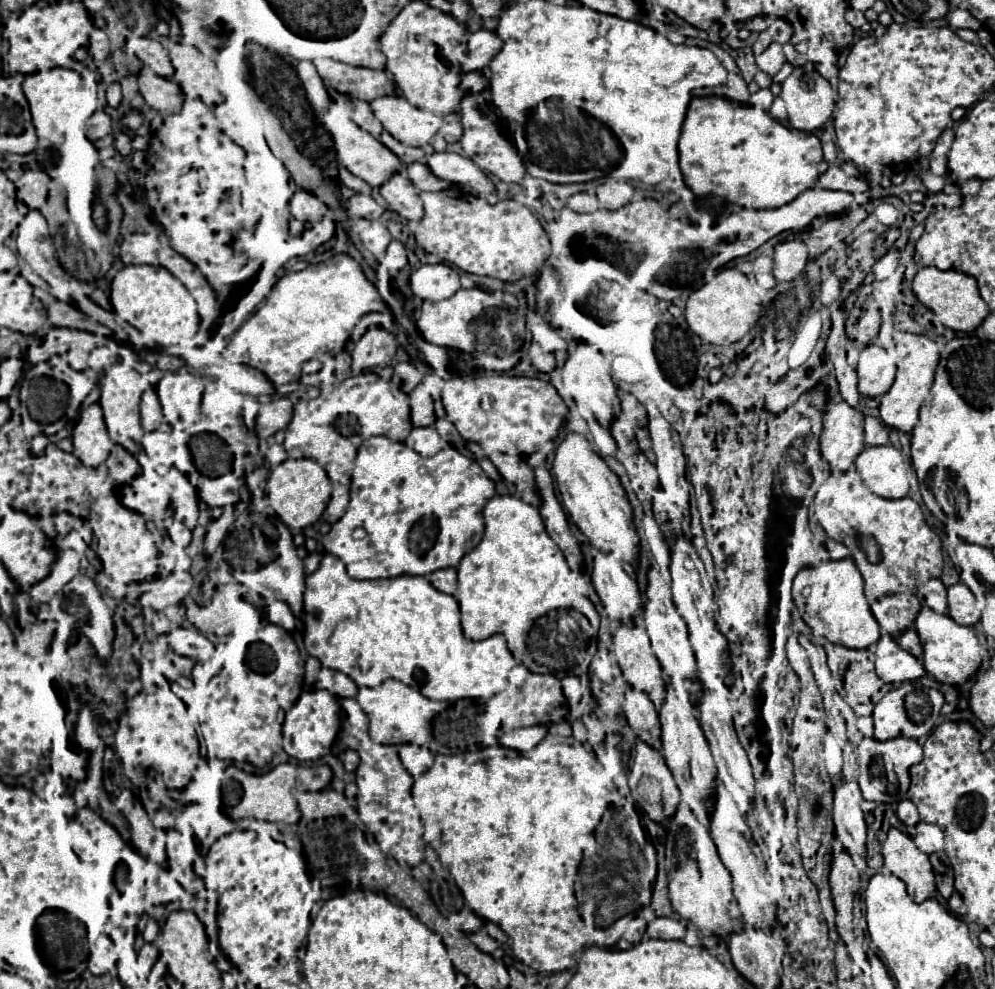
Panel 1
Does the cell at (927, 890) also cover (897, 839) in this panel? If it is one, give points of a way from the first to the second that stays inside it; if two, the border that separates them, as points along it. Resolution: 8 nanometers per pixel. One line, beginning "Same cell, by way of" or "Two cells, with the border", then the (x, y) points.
Same cell, by way of (923, 886)

